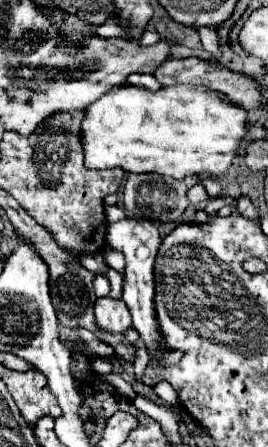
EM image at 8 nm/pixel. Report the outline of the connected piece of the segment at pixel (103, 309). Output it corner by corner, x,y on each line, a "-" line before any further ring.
104,297
98,299
94,305
96,323
106,333
126,333
130,329
130,313
128,307
122,303
122,299

